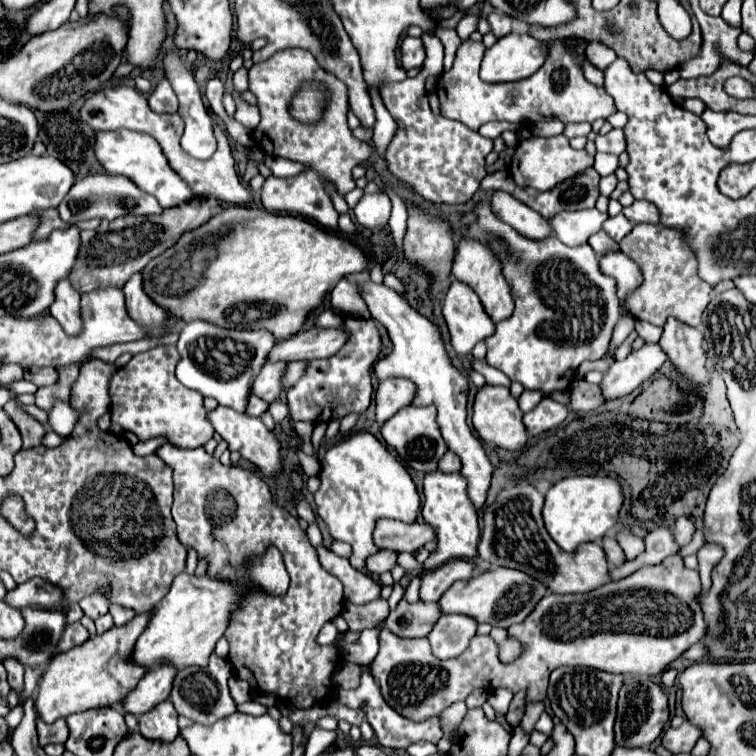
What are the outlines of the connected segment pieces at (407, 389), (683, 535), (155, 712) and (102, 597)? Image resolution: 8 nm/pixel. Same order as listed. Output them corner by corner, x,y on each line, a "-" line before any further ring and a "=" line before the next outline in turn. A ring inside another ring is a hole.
386,378
376,392
376,422
382,424
396,414
402,406
408,406
416,396
412,382
404,378
=
678,518
674,522
674,530
672,530
672,536
674,536
674,542
678,546
686,546
690,542
694,534
694,522
690,518
=
170,700
160,702
160,706
140,716
140,734
152,740
172,742
178,736
178,712
=
100,588
98,592
94,592
94,594
86,596
86,598
82,598
82,600
80,600
80,606
82,606
84,614
90,616
92,620
96,620
98,616
106,614
108,608
110,608
110,602
108,602
108,588
106,588
106,590

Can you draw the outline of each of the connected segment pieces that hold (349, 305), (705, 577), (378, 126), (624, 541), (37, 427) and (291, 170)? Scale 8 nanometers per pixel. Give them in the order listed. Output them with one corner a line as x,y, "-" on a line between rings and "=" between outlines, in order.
340,280
334,290
330,292
330,304
336,310
342,310
344,314
360,314
362,318
370,318
366,304
360,300
356,284
350,284
346,280
=
704,544
698,550
698,564
700,564
700,578
702,578
702,590
710,588
710,572
712,568
718,564
718,560
722,558
722,548
716,544
=
372,88
370,91
370,97
376,116
372,142
381,158
384,158
387,146
397,131
397,124
384,106
376,88
=
618,530
618,532
616,532
616,540
618,540
618,544
622,546
622,550
626,552
626,560
632,560
632,558
636,558
640,552
644,552
644,542
642,542
642,538
638,538
638,536
634,536
634,534
626,532
626,530
=
16,400
8,402
8,416
12,418
12,422
18,426
20,434
22,434
22,440
24,440
22,448
34,448
34,446
38,446
42,442
42,438
46,434
46,428
38,420
34,420
30,414
26,414
16,404
=
268,156
264,160
264,164
272,170
274,176
280,176
280,178
294,176
294,174
298,174
302,170
302,164
296,164
292,160
284,160
284,158
278,158
278,156

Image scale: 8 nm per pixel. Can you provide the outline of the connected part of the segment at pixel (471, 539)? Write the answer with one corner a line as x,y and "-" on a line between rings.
428,472
424,478
424,504
422,504
422,516
424,520
434,526
436,530
436,540
438,540
438,548
430,554
423,564
416,562
412,554
398,554
397,563
406,571
421,567
424,570
436,568
448,560
454,558
474,558
476,546
478,546
478,536
480,536
480,528
478,528
478,514
472,506
472,502
466,496
466,482
464,476
460,472

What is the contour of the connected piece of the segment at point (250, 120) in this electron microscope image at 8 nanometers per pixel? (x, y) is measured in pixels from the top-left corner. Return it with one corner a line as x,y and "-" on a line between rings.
234,92
234,100
236,100
236,114
234,114
234,118
236,118
242,126
246,126
248,130
254,130
256,124
258,124
258,110
256,110
256,106
242,102
242,100
238,98
238,92

